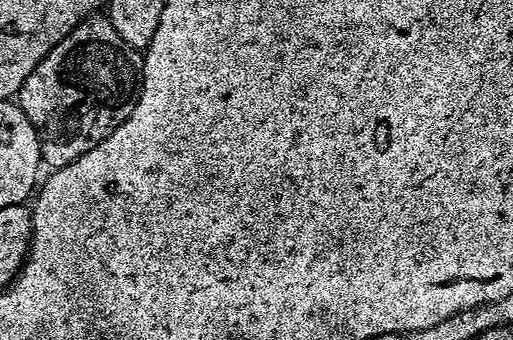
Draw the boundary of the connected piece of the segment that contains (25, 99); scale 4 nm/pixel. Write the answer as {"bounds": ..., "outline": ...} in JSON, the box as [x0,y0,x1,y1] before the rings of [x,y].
{"bounds":[18,17,143,169],"outline":[[[106,17],[83,19],[73,31],[62,37],[62,41],[58,41],[58,45],[54,45],[54,49],[50,49],[42,61],[38,61],[34,73],[26,77],[18,96],[22,113],[26,113],[30,125],[34,125],[38,133],[41,160],[47,166],[49,163],[52,169],[65,167],[110,137],[110,133],[114,133],[114,129],[118,129],[118,125],[122,125],[122,121],[134,113],[134,105],[140,100],[143,69],[143,54],[137,48],[126,45]]]}

